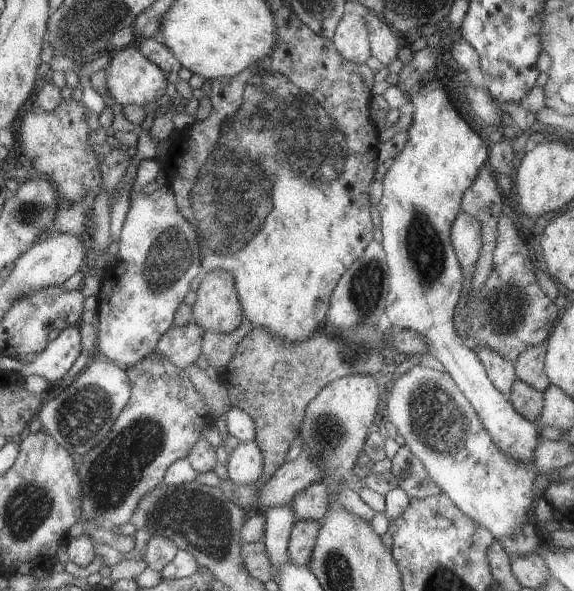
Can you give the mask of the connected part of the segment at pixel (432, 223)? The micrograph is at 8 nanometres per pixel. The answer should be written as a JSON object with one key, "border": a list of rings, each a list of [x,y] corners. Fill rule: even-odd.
{"border":[[[437,80],[423,82],[422,87],[411,93],[414,113],[409,139],[382,180],[384,193],[378,211],[389,266],[385,310],[392,325],[413,330],[425,338],[428,354],[443,364],[473,404],[493,444],[505,456],[533,464],[540,439],[537,424],[521,416],[510,403],[510,397],[495,388],[474,349],[465,345],[453,325],[465,272],[452,244],[451,225],[462,211],[465,191],[477,180],[480,168],[488,166],[490,150],[455,110]]]}

